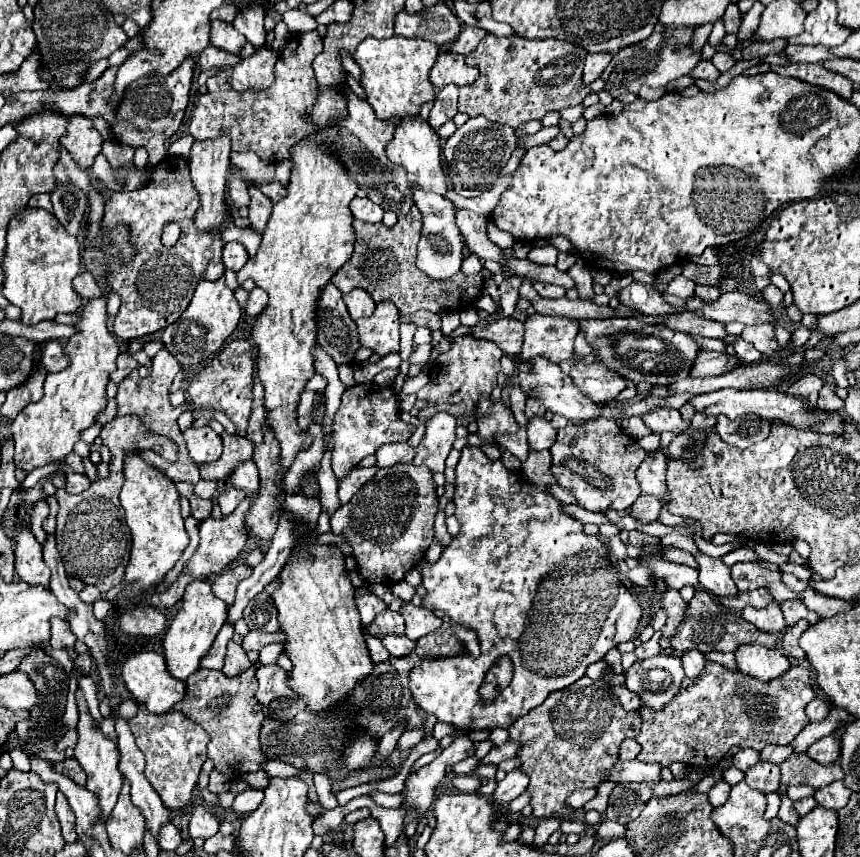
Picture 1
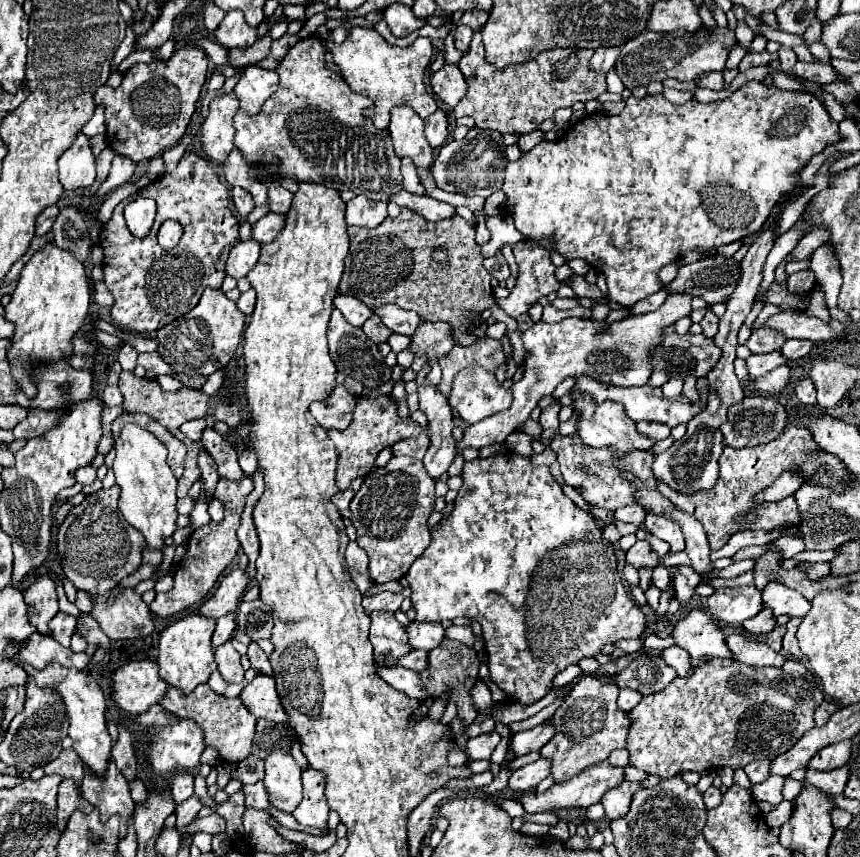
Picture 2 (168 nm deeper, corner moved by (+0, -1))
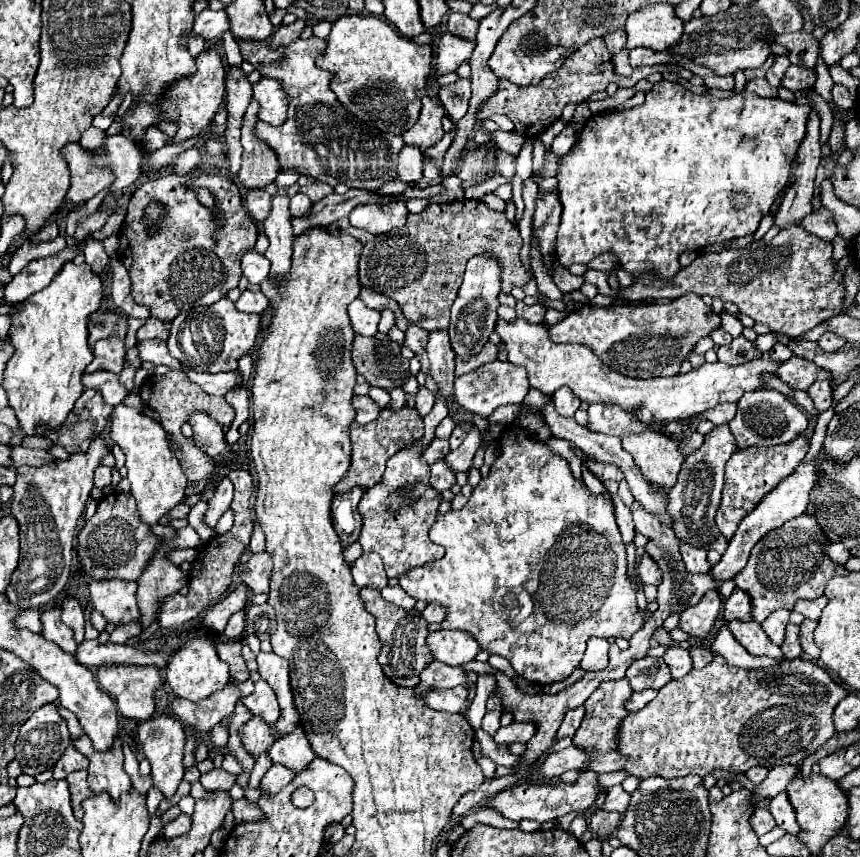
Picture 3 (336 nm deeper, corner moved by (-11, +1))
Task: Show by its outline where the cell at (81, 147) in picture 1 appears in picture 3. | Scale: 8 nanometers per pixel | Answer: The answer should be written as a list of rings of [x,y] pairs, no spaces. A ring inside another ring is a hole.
[[[66,144],[62,148],[62,158],[70,168],[70,188],[66,194],[66,202],[72,206],[80,206],[94,198],[100,190],[114,182],[114,174],[108,170],[94,168],[90,164],[90,154],[78,144]]]

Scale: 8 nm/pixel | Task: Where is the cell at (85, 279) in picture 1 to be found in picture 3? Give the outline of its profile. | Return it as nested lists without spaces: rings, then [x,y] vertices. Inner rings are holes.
[[[112,258],[110,266],[112,266],[112,298],[114,298],[114,304],[120,310],[124,310],[128,316],[150,318],[150,308],[136,304],[134,298],[130,296],[130,290],[132,290],[130,288],[130,276],[128,276],[124,264],[118,258]]]

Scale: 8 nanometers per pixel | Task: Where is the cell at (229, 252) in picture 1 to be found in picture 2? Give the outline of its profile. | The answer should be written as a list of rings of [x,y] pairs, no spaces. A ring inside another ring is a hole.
[[[247,240],[247,242],[239,242],[235,248],[231,248],[229,258],[227,258],[227,274],[233,278],[243,278],[257,262],[259,258],[259,248],[261,244],[255,240]]]

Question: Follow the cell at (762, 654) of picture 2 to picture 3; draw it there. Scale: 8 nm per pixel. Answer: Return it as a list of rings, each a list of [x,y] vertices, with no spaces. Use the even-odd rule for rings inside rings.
[[[734,620],[734,622],[728,622],[728,628],[730,628],[730,632],[732,632],[732,636],[750,652],[750,654],[754,654],[754,656],[770,656],[770,658],[784,658],[784,654],[782,654],[782,650],[780,650],[780,646],[774,646],[770,640],[768,640],[768,636],[766,636],[766,632],[762,630],[762,626],[758,624],[758,622],[754,622],[754,620],[750,620],[750,622],[738,622],[738,620]]]

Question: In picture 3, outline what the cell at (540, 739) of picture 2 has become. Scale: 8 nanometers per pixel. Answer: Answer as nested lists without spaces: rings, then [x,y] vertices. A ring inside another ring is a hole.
[[[584,706],[568,710],[566,716],[564,716],[564,720],[562,720],[562,724],[560,724],[560,728],[558,728],[556,740],[566,738],[566,736],[574,736],[576,730],[578,730],[578,726],[580,726],[580,722],[582,722],[582,718],[584,718]]]

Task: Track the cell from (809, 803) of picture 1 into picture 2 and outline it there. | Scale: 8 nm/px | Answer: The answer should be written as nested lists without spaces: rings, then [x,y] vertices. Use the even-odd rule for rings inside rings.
[[[783,800],[779,806],[775,806],[775,810],[773,810],[773,812],[769,812],[769,814],[765,816],[767,824],[769,824],[769,826],[777,826],[777,828],[779,828],[779,826],[783,826],[783,824],[791,818],[793,808],[795,808],[795,804],[793,804],[793,802]]]

